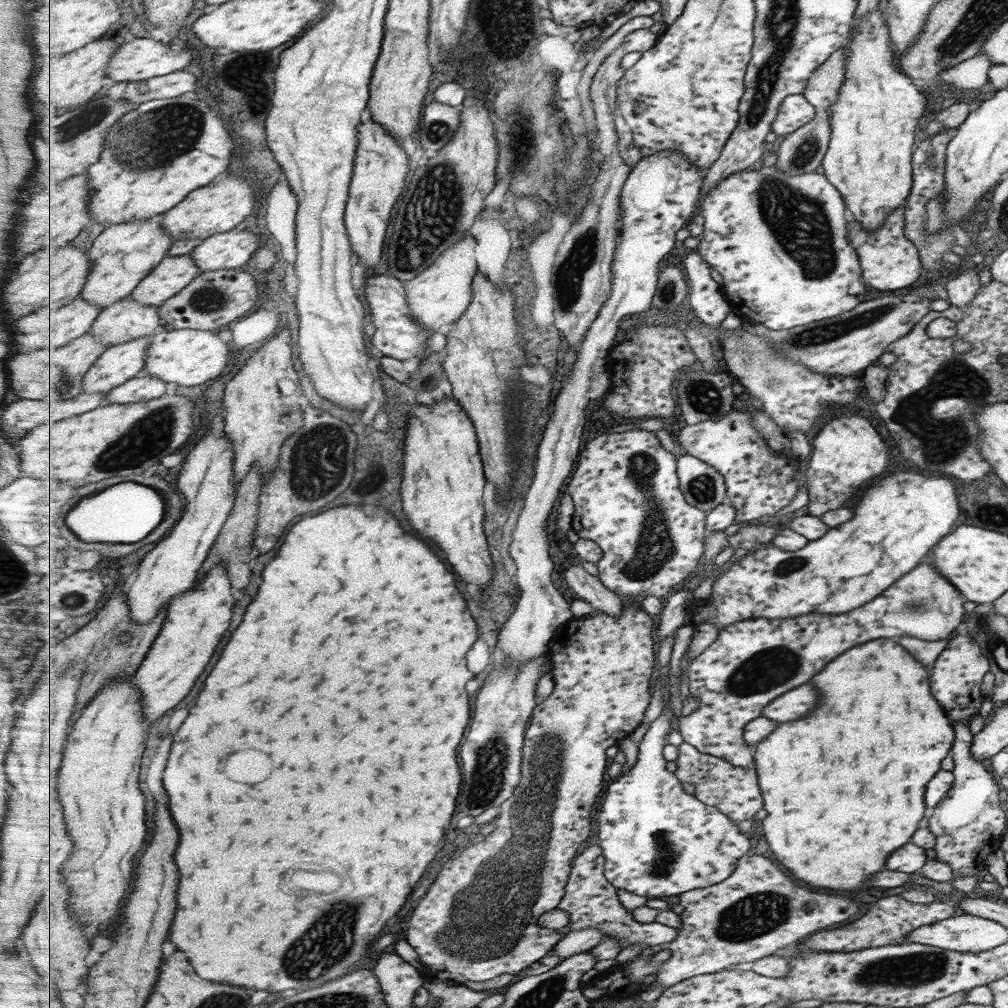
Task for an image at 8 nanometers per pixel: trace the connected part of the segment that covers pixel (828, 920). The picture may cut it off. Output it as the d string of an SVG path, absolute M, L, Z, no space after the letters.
M752 853L739 861L737 870L726 881L715 886L690 890L680 894L675 900L685 908L680 914L683 928L679 936L670 943L668 949L671 956L667 963L663 962L656 975L659 985L666 989L699 975L719 973L725 969L733 969L737 964L771 958L777 950L805 941L813 933L819 932L819 928L827 928L849 920L859 908L853 900L845 896L827 896L797 884L773 860Z

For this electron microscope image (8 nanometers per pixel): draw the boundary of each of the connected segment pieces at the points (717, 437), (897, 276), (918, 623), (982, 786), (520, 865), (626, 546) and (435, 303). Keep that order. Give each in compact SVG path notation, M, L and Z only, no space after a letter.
M740 392L738 394L743 402L743 408L736 410L733 408L727 416L719 419L711 419L693 426L686 425L681 428L678 435L678 442L681 444L681 451L689 453L717 468L720 474L725 478L727 485L727 502L731 503L736 510L736 522L749 522L756 520L761 516L775 516L780 510L783 510L800 491L804 481L804 475L799 471L801 460L794 456L792 452L777 452L767 446L763 436L751 425L750 412L755 411L745 396Z
M903 208L896 209L886 217L882 226L873 233L862 230L861 224L849 220L849 241L857 251L858 262L863 268L863 281L875 290L898 292L909 288L919 278L920 256L915 245L903 235Z
M923 560L923 562L919 562L909 574L903 574L903 578L899 578L895 584L891 584L891 586L888 586L883 590L881 596L875 596L871 602L867 602L867 606L859 606L859 610L851 610L851 612L847 612L847 614L839 614L839 616L813 616L813 614L809 613L805 618L799 616L797 618L785 618L785 620L781 618L773 618L773 620L771 620L771 618L749 618L737 622L737 624L734 624L733 626L727 626L727 628L723 628L723 630L718 630L717 639L691 662L688 674L689 689L691 696L700 701L700 708L689 716L677 717L680 734L684 742L691 744L695 749L700 750L705 754L722 758L723 760L727 760L727 762L731 762L731 764L735 764L735 766L741 766L741 768L755 769L755 757L753 756L755 750L753 750L751 746L747 746L743 732L745 732L745 726L749 725L749 722L754 721L755 718L759 718L759 716L763 716L765 706L769 706L775 698L779 698L781 694L785 694L785 692L789 692L789 690L795 690L795 688L801 686L801 684L807 684L809 676L815 676L815 674L817 674L829 660L833 660L833 658L839 656L841 652L849 650L851 646L861 644L861 642L867 642L867 640L875 640L875 638L893 638L893 636L897 636L897 638L899 638L899 636L911 636L911 638L918 638L924 641L949 641L957 635L957 627L961 624L962 616L964 616L963 608L965 608L965 610L968 608L968 604L966 603L965 598L963 598L963 595L959 594L959 591L955 589L955 586L951 586L943 576L939 576L937 570L935 570L933 566L929 566L929 560Z
M959 719L953 721L954 740L950 749L953 758L954 776L951 788L936 804L933 815L924 821L927 829L933 833L935 844L935 859L945 861L951 869L951 879L957 875L979 877L984 873L985 857L999 848L999 841L1006 829L1006 812L998 800L1000 787L991 774L985 770L979 761L971 757L971 742L973 736L968 724Z
M633 605L623 607L621 615L595 611L580 618L574 617L557 629L557 633L555 633L551 645L549 645L549 654L552 661L551 674L556 683L555 689L548 700L541 702L535 708L534 716L531 718L530 726L527 729L522 762L522 784L515 789L514 795L500 807L499 815L494 820L496 825L494 831L482 841L461 850L455 858L449 859L449 862L443 866L443 872L439 874L437 882L431 886L425 900L415 910L415 914L409 922L409 930L406 930L406 939L410 946L414 948L416 953L421 955L421 961L425 963L425 968L420 971L425 982L441 981L455 986L465 985L467 981L485 982L493 979L493 977L501 977L503 974L520 976L528 966L534 965L541 958L550 955L559 942L565 938L566 934L563 934L561 930L553 930L539 925L539 918L562 904L565 896L565 886L570 881L569 874L574 869L569 864L574 864L573 858L579 854L579 848L585 844L585 840L589 840L589 836L593 832L591 830L593 828L591 814L593 814L597 798L599 798L599 794L603 792L603 786L605 786L605 774L607 774L607 766L609 766L607 748L611 748L611 746L618 747L623 739L629 738L643 724L647 708L653 700L653 694L651 694L649 688L651 688L655 664L658 661L657 654L655 654L653 632L655 632L655 620L641 606L633 607Z
M639 428L627 430L620 433L603 433L593 440L589 441L585 448L581 451L576 468L574 469L571 479L566 485L566 490L571 493L573 501L575 501L575 516L573 518L573 528L580 538L587 538L593 540L603 549L604 557L597 562L598 577L602 583L613 592L630 596L643 595L647 597L653 595L659 597L669 596L669 592L673 590L673 586L681 584L683 580L687 580L701 564L701 558L704 558L705 552L705 538L708 538L709 532L707 530L706 518L707 511L701 510L699 507L693 506L687 502L686 494L681 490L681 482L677 478L677 458L675 454L667 452L659 438L655 435L655 431L647 431Z
M469 234L447 249L442 257L428 269L405 283L407 301L410 302L411 313L419 319L428 330L435 332L458 321L469 308L474 298L474 278L478 273L476 238Z

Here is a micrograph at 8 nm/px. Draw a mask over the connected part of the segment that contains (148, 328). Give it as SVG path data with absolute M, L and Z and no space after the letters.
M125 297L102 309L90 333L112 347L143 336L151 336L160 325L159 307Z

